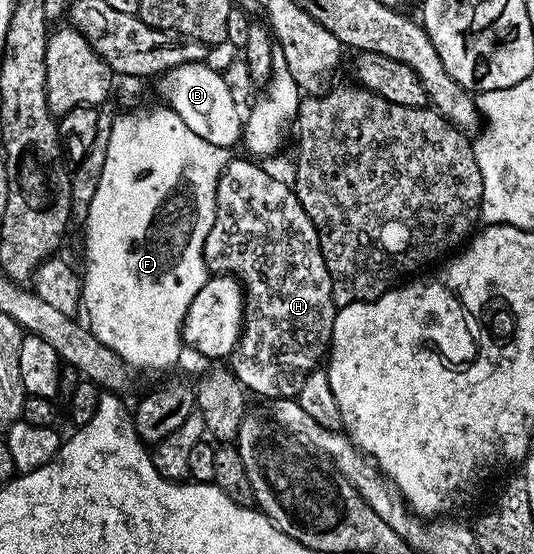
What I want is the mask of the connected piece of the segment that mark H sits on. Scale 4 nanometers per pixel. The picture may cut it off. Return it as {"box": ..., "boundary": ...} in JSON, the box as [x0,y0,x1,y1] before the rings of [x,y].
{"box":[204,158,337,401],"boundary":[[[252,158],[246,160],[229,159],[227,166],[220,171],[220,181],[216,184],[216,209],[214,210],[214,226],[210,226],[210,234],[206,234],[204,243],[204,265],[209,273],[217,276],[235,276],[243,288],[244,316],[243,328],[236,344],[235,351],[230,357],[230,369],[233,375],[240,380],[249,393],[257,392],[260,396],[268,396],[269,401],[287,400],[299,397],[302,390],[302,382],[325,359],[332,342],[332,323],[337,314],[337,306],[332,300],[332,279],[326,270],[326,262],[322,258],[322,250],[318,242],[318,234],[314,230],[314,224],[302,210],[302,202],[298,202],[293,185],[283,184],[276,176],[271,176],[264,168],[259,168],[257,161]]]}

